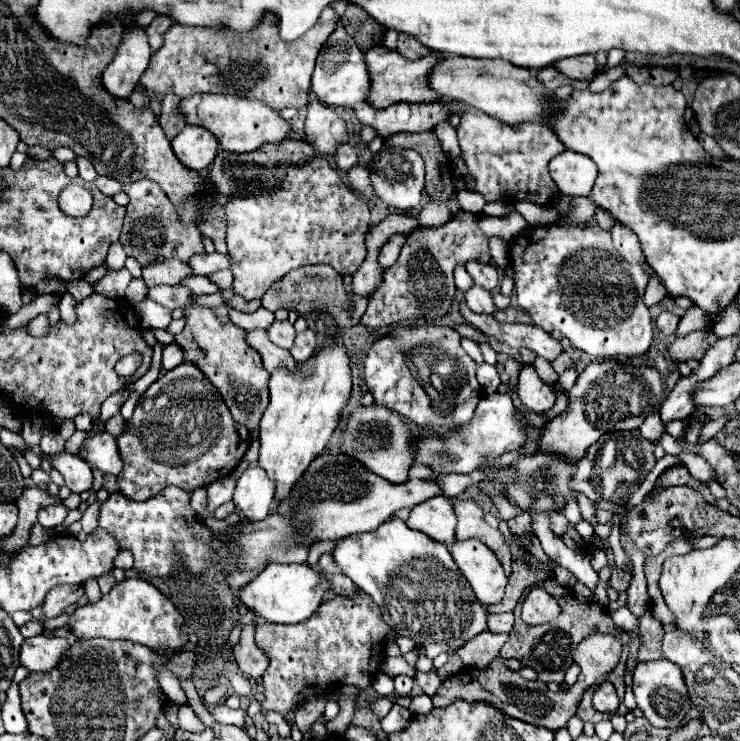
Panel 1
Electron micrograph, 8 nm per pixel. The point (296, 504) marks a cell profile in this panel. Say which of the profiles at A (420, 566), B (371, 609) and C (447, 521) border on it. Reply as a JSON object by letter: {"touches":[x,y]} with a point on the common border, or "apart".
{"A":{"touches":[365,531]},"B":"apart","C":{"touches":[425,499]}}

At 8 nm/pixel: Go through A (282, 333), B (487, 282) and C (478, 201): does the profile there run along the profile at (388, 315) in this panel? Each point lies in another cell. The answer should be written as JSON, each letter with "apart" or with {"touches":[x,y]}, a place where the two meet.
{"A":"apart","B":{"touches":[476,260]},"C":{"touches":[470,211]}}

